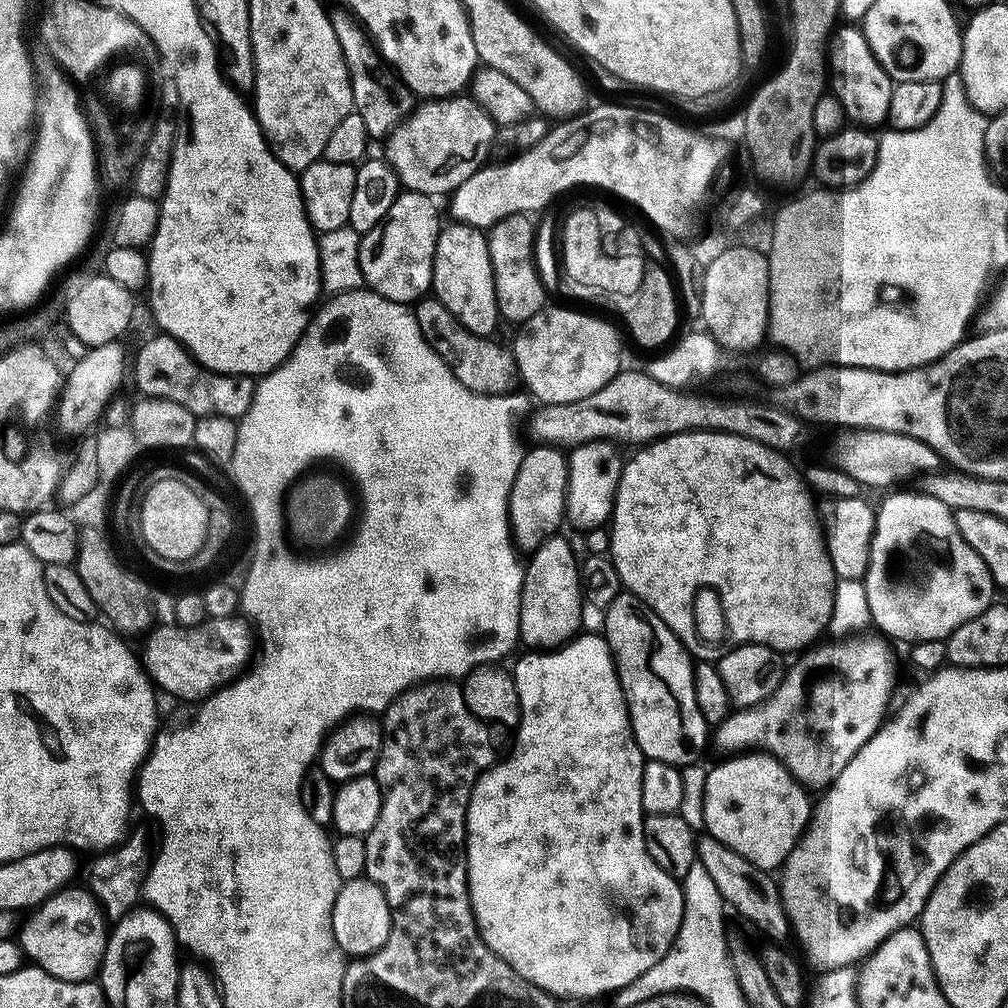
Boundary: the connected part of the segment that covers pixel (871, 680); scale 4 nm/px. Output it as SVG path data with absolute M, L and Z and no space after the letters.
M862 640L859 644L832 643L836 644L809 647L799 657L801 660L785 671L778 690L770 694L770 698L753 708L733 710L721 724L715 725L714 744L724 754L734 754L739 750L769 752L778 757L793 778L809 790L823 790L833 784L838 774L842 774L846 762L866 746L868 739L885 721L890 710L888 703L892 700L896 668L887 646L876 640Z

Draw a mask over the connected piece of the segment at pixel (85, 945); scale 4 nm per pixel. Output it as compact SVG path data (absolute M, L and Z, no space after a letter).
M76 887L62 888L48 896L23 917L24 925L21 923L18 928L18 943L24 949L25 957L35 967L46 970L46 974L70 982L92 980L99 973L110 935L97 899L83 887Z

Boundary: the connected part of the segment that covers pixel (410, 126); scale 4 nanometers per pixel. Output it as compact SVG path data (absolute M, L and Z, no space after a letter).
M471 95L428 100L415 109L407 122L387 139L386 159L407 191L433 198L455 192L470 174L489 163L488 151L496 140L498 125Z

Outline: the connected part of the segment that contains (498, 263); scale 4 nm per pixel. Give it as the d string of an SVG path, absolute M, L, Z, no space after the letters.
M519 212L502 218L487 233L498 310L501 317L513 326L526 323L546 307L546 285L541 280L536 260L537 225L531 215Z

